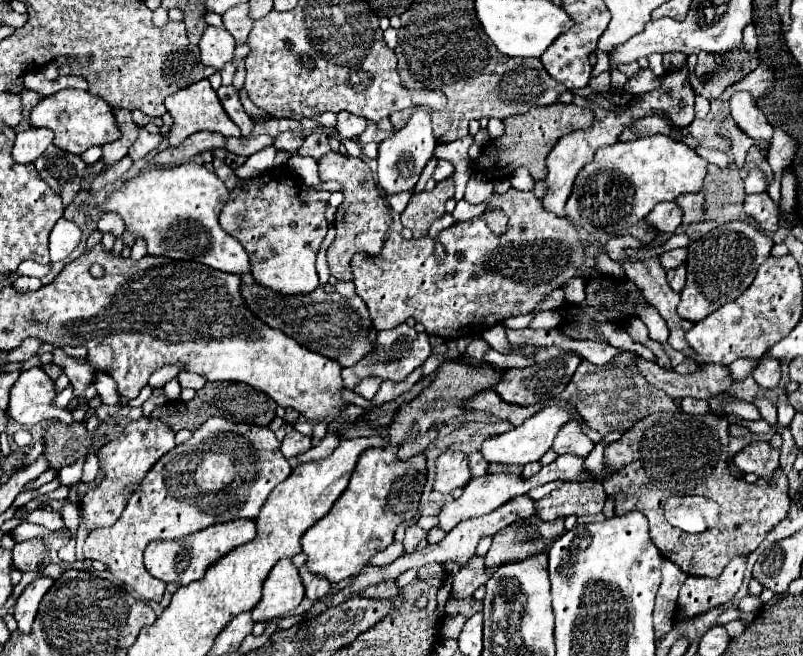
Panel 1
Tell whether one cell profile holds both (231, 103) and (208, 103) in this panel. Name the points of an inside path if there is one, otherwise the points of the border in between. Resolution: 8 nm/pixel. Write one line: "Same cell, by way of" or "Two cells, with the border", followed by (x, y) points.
Two cells, with the border (216, 91), (221, 106), (223, 106), (225, 112), (229, 115), (229, 118), (238, 126), (238, 129), (240, 129), (241, 137)

